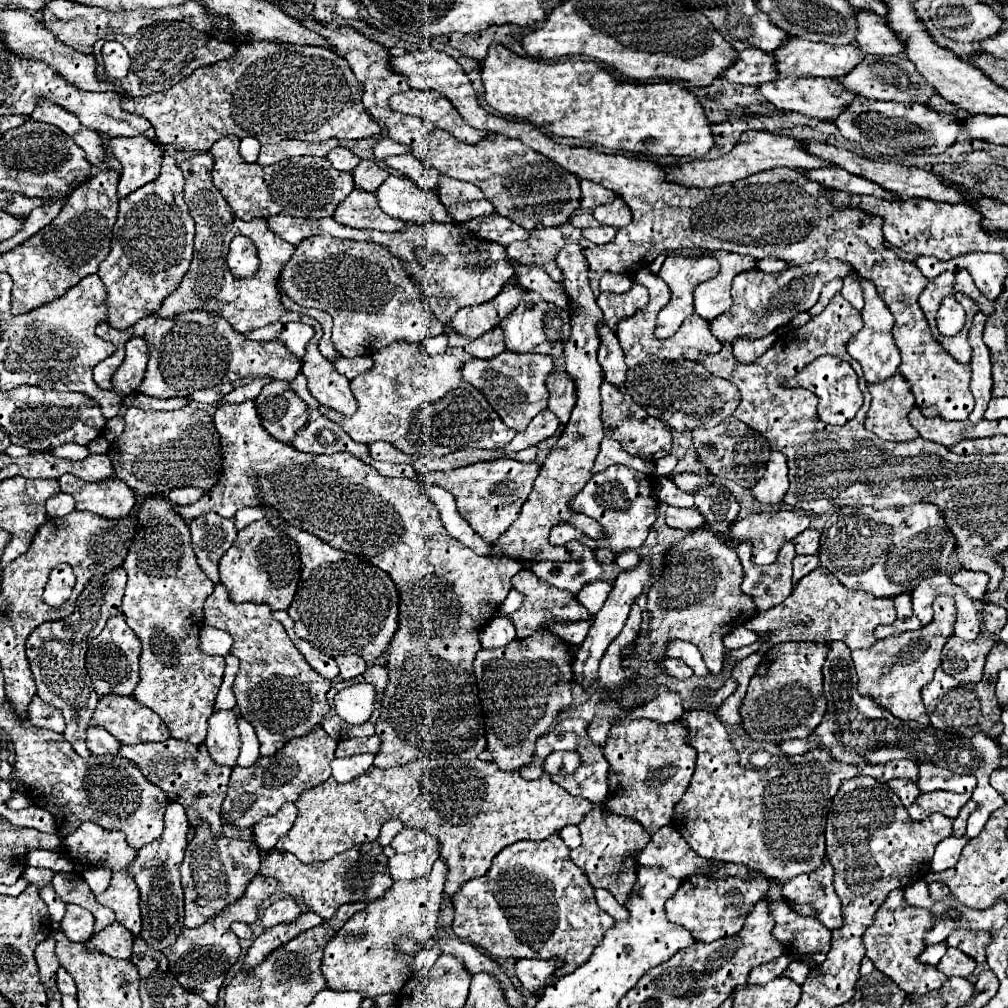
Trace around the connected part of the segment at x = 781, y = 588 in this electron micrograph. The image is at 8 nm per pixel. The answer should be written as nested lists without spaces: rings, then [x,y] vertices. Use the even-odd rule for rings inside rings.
[[[792,542],[780,548],[778,560],[770,566],[752,564],[748,544],[740,544],[736,552],[744,566],[742,592],[754,600],[758,612],[766,612],[782,604],[786,596],[792,594],[792,560],[796,556]]]

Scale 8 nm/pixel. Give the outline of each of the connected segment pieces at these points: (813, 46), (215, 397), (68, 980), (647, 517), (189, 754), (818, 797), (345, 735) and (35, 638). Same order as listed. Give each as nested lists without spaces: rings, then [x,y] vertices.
[[[790,38],[788,44],[780,48],[780,52],[776,52],[776,64],[780,68],[780,76],[808,74],[820,78],[842,78],[862,62],[864,62],[864,52],[858,46],[830,46],[830,44],[808,42],[804,38]]]
[[[222,384],[216,388],[206,388],[206,390],[196,390],[190,398],[198,404],[216,404],[220,398],[224,398],[228,392],[232,392],[232,384]]]
[[[60,968],[60,970],[58,970],[58,974],[56,974],[56,984],[58,984],[60,994],[70,994],[70,996],[76,996],[76,986],[74,986],[74,980],[72,980],[72,976],[70,976],[64,968]]]
[[[616,464],[606,468],[604,472],[598,472],[592,476],[592,480],[578,492],[576,498],[570,502],[570,510],[578,514],[588,514],[588,504],[582,500],[592,500],[592,518],[598,520],[598,524],[604,530],[604,538],[585,538],[583,534],[574,531],[573,527],[567,524],[555,526],[550,533],[550,542],[558,546],[564,546],[571,538],[582,540],[584,546],[596,550],[596,548],[610,548],[614,554],[636,550],[644,544],[652,524],[658,518],[658,502],[652,498],[652,480],[650,476],[644,476],[628,466]]]
[[[164,740],[164,742],[154,742],[154,744],[136,744],[136,746],[122,746],[120,756],[128,758],[134,762],[140,772],[156,786],[160,786],[172,802],[178,802],[186,808],[190,824],[196,826],[196,820],[202,818],[210,824],[212,832],[220,836],[220,810],[222,802],[226,796],[226,784],[230,778],[230,768],[228,766],[218,766],[210,756],[204,744],[188,744],[184,740]]]
[[[692,710],[682,716],[684,726],[688,726],[688,742],[698,752],[696,770],[686,788],[682,800],[674,808],[672,826],[688,840],[690,848],[708,860],[734,862],[760,870],[764,876],[784,882],[800,872],[812,872],[820,858],[826,856],[824,850],[824,826],[828,806],[836,796],[844,780],[858,776],[858,766],[844,764],[832,758],[826,748],[814,748],[800,756],[790,756],[790,760],[778,762],[768,770],[742,768],[738,764],[738,750],[726,732],[726,726],[712,724],[712,712]]]
[[[376,702],[376,712],[372,714],[372,718],[370,718],[366,724],[362,724],[362,726],[352,726],[352,724],[348,724],[348,722],[344,722],[344,720],[336,714],[334,708],[330,708],[330,712],[322,718],[320,726],[328,732],[328,736],[332,736],[336,742],[340,742],[340,740],[348,740],[348,738],[354,738],[354,736],[374,736],[378,716],[380,716],[380,706],[378,706],[378,702]]]
[[[116,568],[110,574],[96,576],[88,584],[88,588],[76,600],[76,612],[64,620],[40,624],[26,642],[26,656],[30,660],[30,670],[36,680],[38,696],[64,714],[66,730],[64,738],[72,744],[74,752],[80,756],[88,756],[86,748],[86,724],[88,716],[92,716],[92,704],[98,702],[98,694],[94,692],[94,684],[86,672],[84,656],[86,648],[96,634],[102,632],[108,618],[122,612],[122,596],[126,588],[126,572],[124,568]]]

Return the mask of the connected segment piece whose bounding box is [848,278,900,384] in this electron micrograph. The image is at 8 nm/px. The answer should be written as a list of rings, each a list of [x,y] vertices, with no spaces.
[[[860,278],[860,282],[864,284],[864,300],[866,306],[862,310],[862,320],[864,326],[860,332],[856,332],[850,342],[848,342],[848,354],[860,362],[862,370],[864,370],[864,378],[866,384],[878,384],[884,382],[888,378],[892,378],[900,366],[900,352],[892,340],[892,324],[894,324],[894,316],[888,312],[886,304],[880,300],[876,286],[864,278]]]

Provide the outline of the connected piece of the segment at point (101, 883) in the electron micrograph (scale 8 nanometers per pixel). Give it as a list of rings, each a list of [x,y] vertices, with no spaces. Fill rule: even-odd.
[[[90,868],[86,872],[88,886],[92,888],[94,894],[104,892],[110,886],[110,878],[112,878],[112,870],[108,870],[108,868]]]

